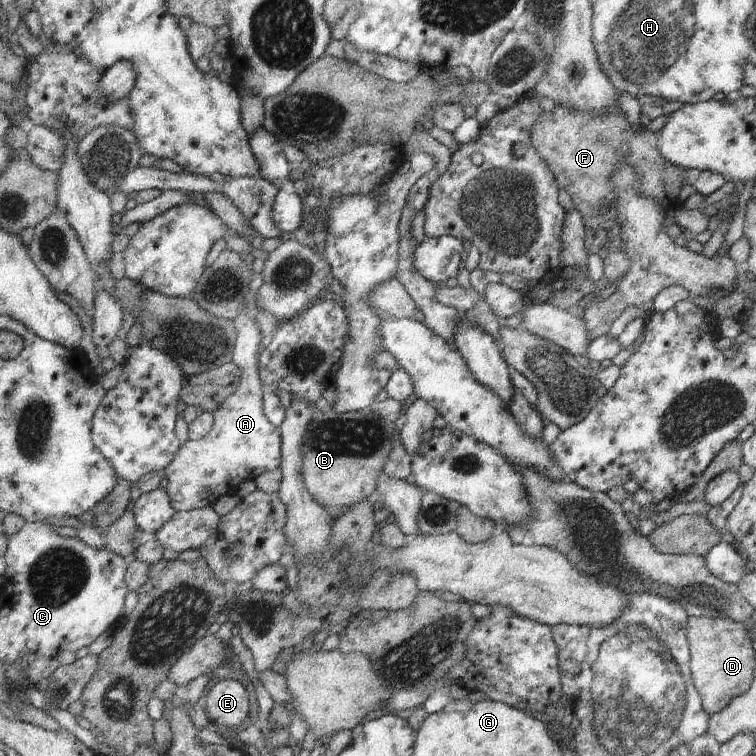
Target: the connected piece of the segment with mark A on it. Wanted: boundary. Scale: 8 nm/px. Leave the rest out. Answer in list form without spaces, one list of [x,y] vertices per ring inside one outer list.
[[[241,311],[231,321],[235,322],[237,330],[233,361],[241,368],[239,388],[215,410],[211,432],[203,438],[189,438],[182,442],[180,453],[165,469],[169,498],[176,512],[212,507],[223,494],[229,492],[232,484],[239,488],[244,480],[257,480],[265,472],[282,465],[281,431],[264,412],[266,387],[260,376],[260,355],[268,337],[261,336],[252,313],[243,314]]]

